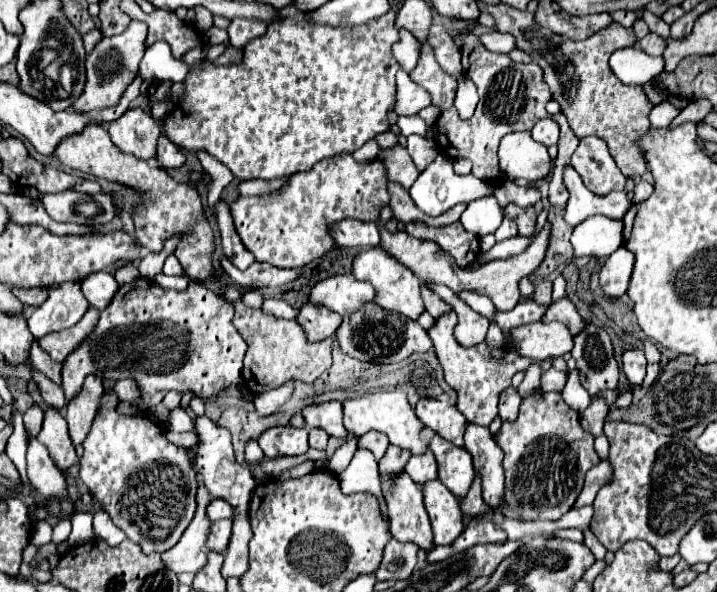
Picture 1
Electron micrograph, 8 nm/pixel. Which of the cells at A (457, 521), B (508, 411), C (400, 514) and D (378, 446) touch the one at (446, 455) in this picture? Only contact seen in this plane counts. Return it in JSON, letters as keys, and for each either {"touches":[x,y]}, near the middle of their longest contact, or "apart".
{"A":{"touches":[448,489]},"B":"apart","C":"apart","D":"apart"}

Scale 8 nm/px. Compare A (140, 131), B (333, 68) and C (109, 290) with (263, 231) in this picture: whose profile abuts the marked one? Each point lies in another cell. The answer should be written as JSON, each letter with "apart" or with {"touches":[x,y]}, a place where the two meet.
{"A":"apart","B":{"touches":[319,162]},"C":"apart"}

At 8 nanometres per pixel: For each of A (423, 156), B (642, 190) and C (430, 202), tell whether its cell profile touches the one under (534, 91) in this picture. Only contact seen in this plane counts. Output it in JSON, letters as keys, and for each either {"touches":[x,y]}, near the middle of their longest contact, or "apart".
{"A":{"touches":[436,145]},"B":"apart","C":{"touches":[478,177]}}

